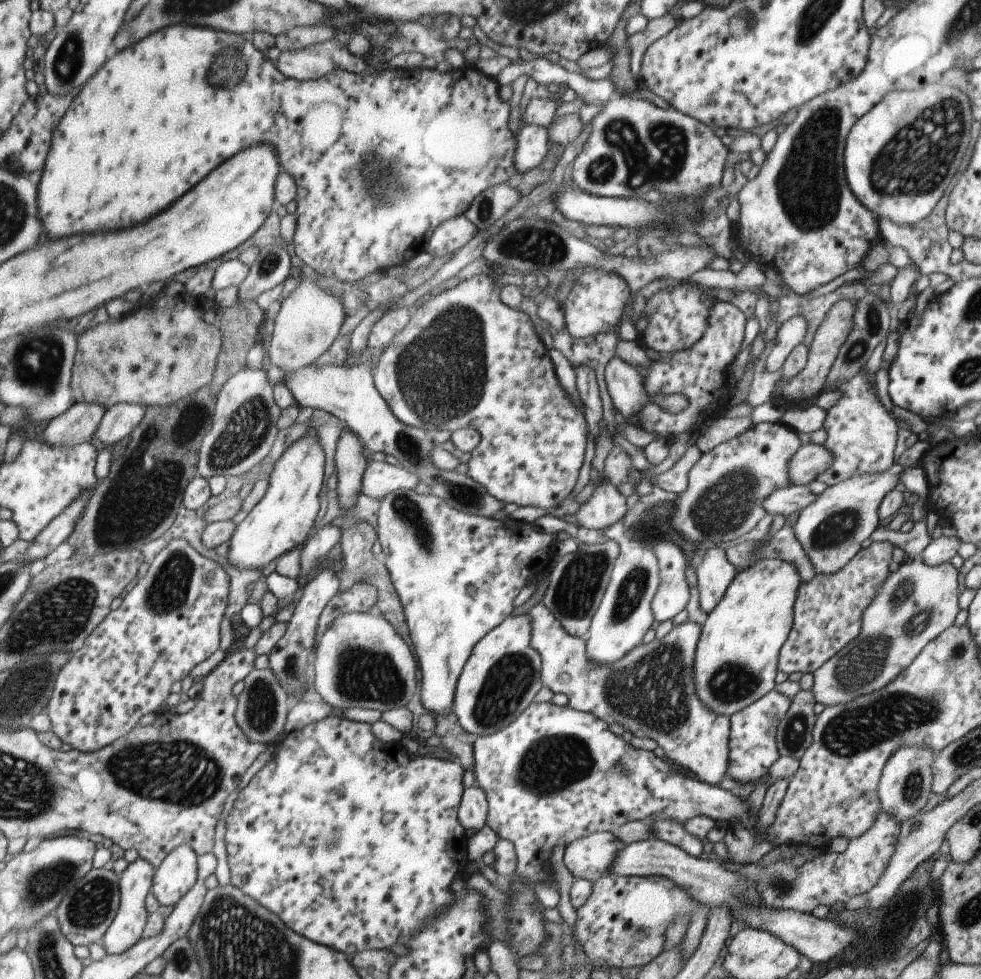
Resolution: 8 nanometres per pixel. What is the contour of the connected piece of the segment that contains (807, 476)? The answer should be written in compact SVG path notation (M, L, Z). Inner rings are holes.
M823 444L802 445L789 463L791 484L808 485L832 466L834 453Z

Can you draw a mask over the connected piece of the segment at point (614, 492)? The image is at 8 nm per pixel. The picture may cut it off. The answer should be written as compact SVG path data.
M606 477L594 488L590 498L580 505L577 512L570 516L578 528L603 530L618 522L626 515L626 498Z

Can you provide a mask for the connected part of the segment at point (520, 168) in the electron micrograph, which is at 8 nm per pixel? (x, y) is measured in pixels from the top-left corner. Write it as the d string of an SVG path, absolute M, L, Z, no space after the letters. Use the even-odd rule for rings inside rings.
M527 124L522 128L517 137L515 152L515 169L517 177L527 170L536 168L548 154L549 130L535 124Z

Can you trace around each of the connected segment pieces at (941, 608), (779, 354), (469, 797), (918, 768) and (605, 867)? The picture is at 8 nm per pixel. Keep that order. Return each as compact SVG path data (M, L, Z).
M922 555L909 557L899 564L898 570L889 572L875 598L862 613L858 636L813 672L814 683L811 689L815 702L824 706L844 704L892 682L920 654L924 646L955 624L955 618L960 612L958 573L958 569L950 562L932 566Z
M794 315L778 326L774 347L766 360L766 368L770 372L781 370L790 352L802 344L806 333L807 320L804 315Z
M480 785L465 787L458 809L460 824L465 830L479 831L487 824L488 807L486 793Z
M911 746L899 748L884 765L878 776L877 794L881 810L904 822L922 811L933 794L932 763L934 754L927 748Z
M595 832L579 838L566 846L564 849L563 862L575 878L588 879L594 882L611 872L615 858L619 856L625 846L624 842L613 832Z

